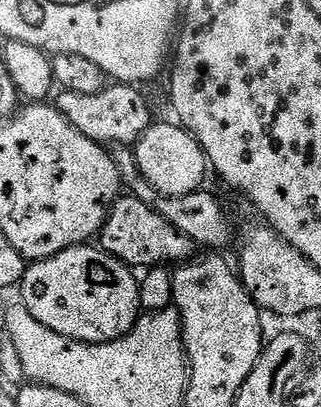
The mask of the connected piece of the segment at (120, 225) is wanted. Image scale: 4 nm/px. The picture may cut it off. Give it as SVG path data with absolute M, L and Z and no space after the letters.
M130 194L120 195L115 203L111 205L107 214L107 221L103 223L103 228L97 237L97 244L103 251L110 254L113 258L117 258L122 264L126 264L132 270L146 270L160 266L178 266L190 261L197 252L196 244L188 236L181 234L181 230L177 230L177 226L165 222L165 218L161 218L161 214L154 206L141 202L136 196Z

